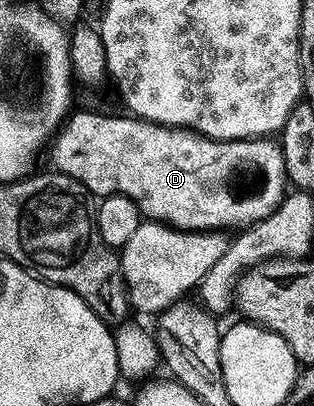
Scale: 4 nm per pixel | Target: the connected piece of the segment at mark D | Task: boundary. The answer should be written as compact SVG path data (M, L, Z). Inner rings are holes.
M76 112L57 129L48 145L52 167L83 182L94 197L125 197L140 210L145 220L160 220L173 228L186 230L240 230L267 218L267 214L274 212L287 195L284 156L276 139L240 141L241 160L205 160L207 140L200 132L153 124L132 114L104 116L101 112Z

